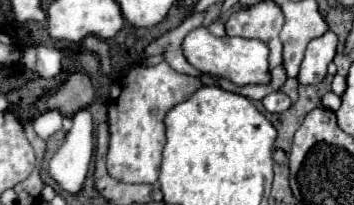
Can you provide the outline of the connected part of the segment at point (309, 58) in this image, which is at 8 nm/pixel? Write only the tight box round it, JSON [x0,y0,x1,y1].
[297,31,337,85]

